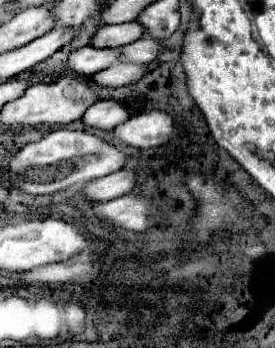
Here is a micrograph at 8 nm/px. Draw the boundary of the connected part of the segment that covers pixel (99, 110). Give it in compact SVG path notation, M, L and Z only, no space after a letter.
M103 99L85 111L83 123L97 129L115 129L117 125L125 123L131 117L133 117L133 111L125 103L115 99Z

